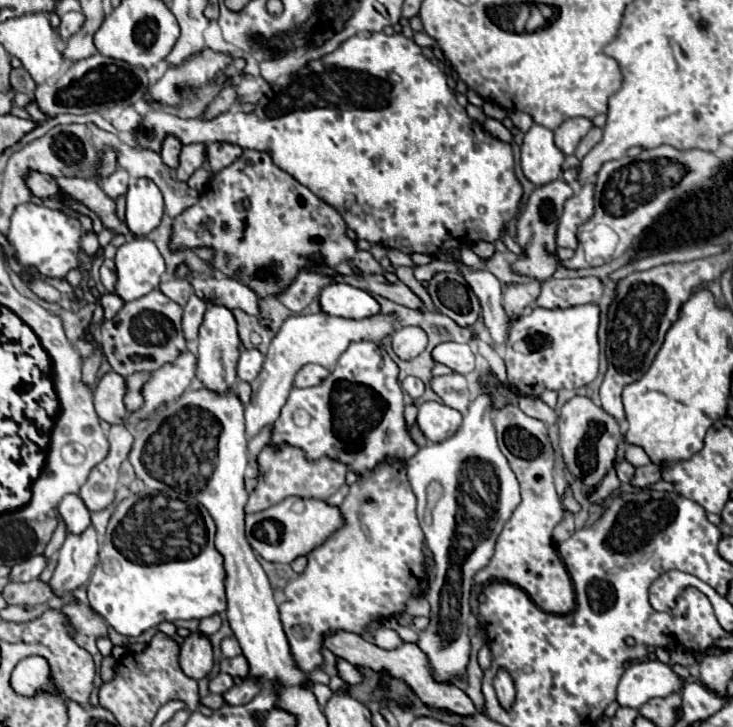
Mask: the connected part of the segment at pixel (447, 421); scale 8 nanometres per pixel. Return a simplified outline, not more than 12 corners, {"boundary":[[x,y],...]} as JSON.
{"boundary":[[421,403],[417,427],[431,443],[451,437],[461,413],[443,403]]}

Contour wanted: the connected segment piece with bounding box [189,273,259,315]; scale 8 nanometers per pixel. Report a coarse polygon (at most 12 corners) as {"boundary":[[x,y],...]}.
{"boundary":[[219,273],[191,277],[195,295],[209,305],[257,315],[259,297]]}

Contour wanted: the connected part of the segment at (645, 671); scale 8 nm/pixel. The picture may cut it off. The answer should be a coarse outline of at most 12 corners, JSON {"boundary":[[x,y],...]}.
{"boundary":[[633,663],[621,675],[617,701],[639,709],[683,687],[669,663]]}

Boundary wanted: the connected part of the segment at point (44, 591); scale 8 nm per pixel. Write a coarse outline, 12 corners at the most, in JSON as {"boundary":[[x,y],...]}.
{"boundary":[[9,583],[7,605],[43,605],[53,597],[49,583]]}

